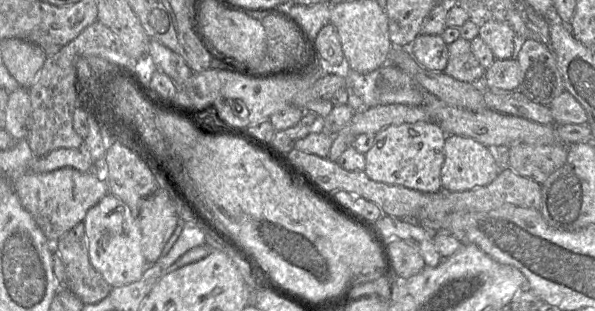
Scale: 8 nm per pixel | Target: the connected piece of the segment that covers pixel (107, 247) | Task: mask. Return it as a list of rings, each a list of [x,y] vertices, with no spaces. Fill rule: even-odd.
[[[108,193],[88,210],[83,224],[89,260],[111,287],[127,285],[142,277],[148,263],[142,252],[138,220],[132,215],[126,203]]]

